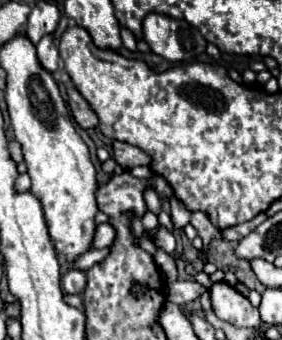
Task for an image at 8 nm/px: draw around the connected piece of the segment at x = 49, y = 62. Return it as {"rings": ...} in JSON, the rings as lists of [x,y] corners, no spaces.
{"rings":[[[53,34],[41,38],[41,42],[37,44],[37,56],[39,56],[39,62],[41,62],[41,66],[43,66],[45,70],[49,70],[49,72],[55,72],[55,70],[57,70],[59,50],[57,50],[57,46],[53,44]]]}

